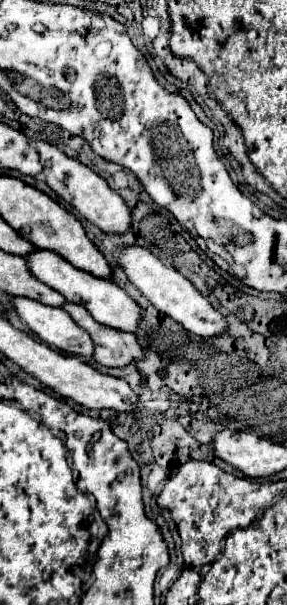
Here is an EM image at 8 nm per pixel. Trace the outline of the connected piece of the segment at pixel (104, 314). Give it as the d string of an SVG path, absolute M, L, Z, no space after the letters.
M38 249L38 251L34 251L34 255L28 255L26 261L30 263L30 269L34 271L34 275L38 275L38 279L42 279L42 283L46 283L48 287L54 287L58 293L66 295L68 301L86 307L90 313L94 313L94 319L98 319L100 323L120 329L120 331L128 331L128 333L138 331L140 321L142 321L142 307L116 283L98 279L86 271L72 267L66 259L62 259L54 251Z

